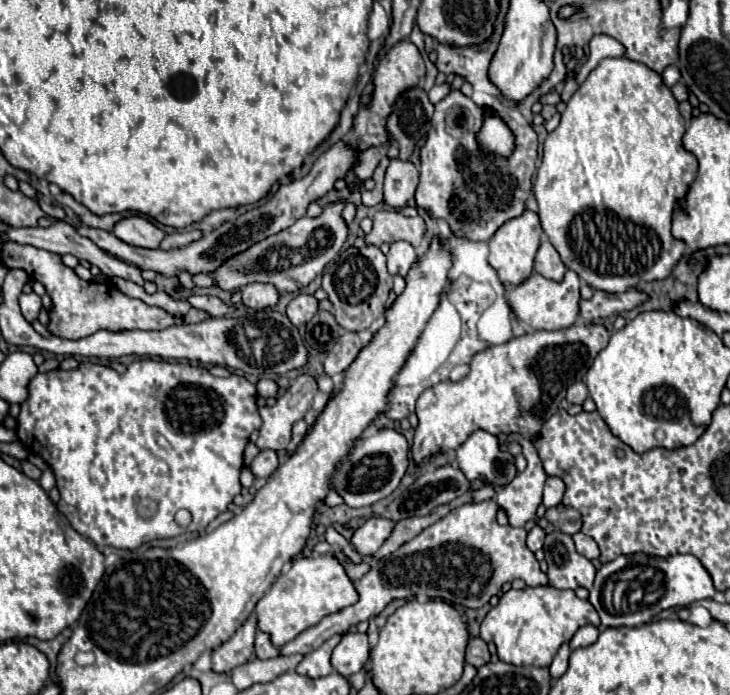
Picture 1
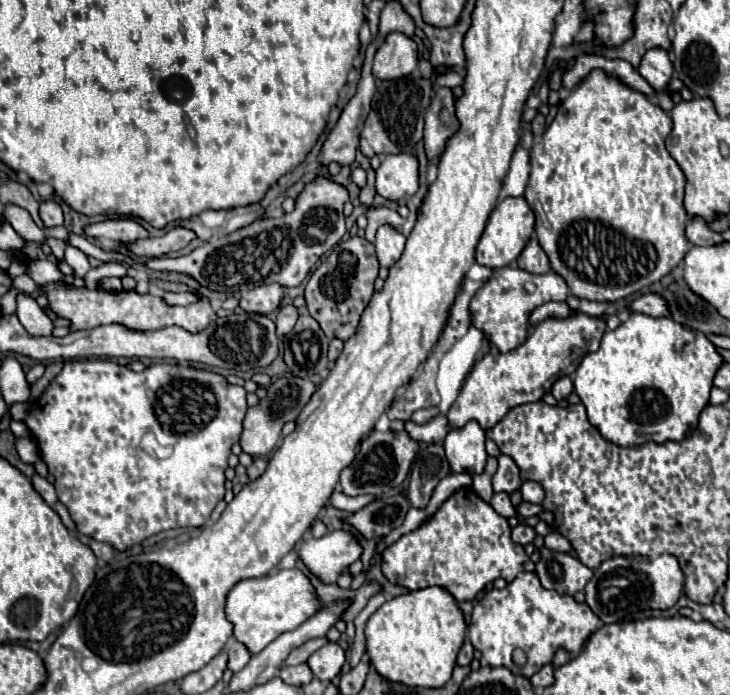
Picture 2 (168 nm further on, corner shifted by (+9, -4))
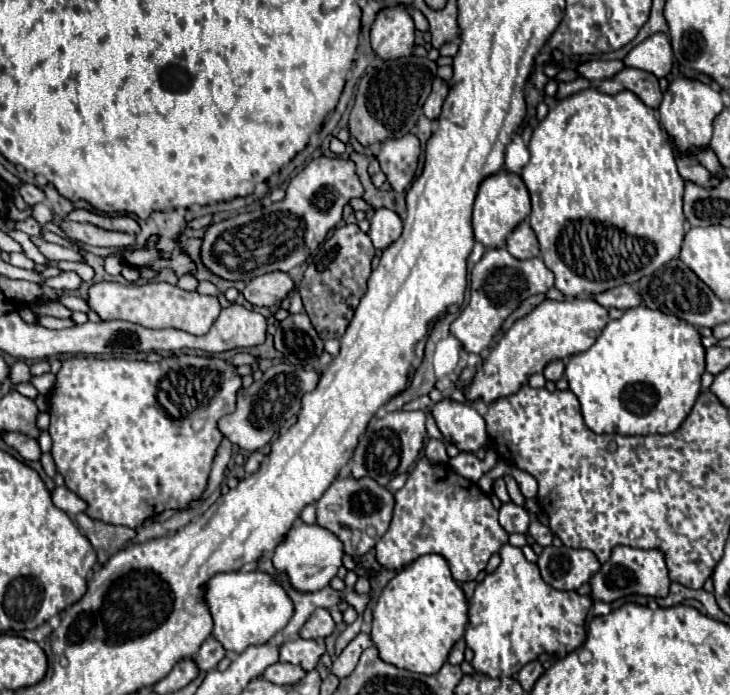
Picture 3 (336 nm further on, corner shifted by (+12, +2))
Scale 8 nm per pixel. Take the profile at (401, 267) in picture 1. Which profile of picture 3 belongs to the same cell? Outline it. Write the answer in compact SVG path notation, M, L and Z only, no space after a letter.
M378 208L370 220L370 230L368 236L374 244L374 248L384 250L388 244L396 242L402 232L402 220L394 210L388 208Z

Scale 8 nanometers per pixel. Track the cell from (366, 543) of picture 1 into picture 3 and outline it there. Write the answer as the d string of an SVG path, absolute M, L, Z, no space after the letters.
M302 524L290 528L290 532L284 536L284 540L274 548L272 564L278 572L286 574L290 584L298 592L318 592L324 586L330 584L330 580L336 576L338 568L342 566L344 548L340 548L340 540L332 536L332 532L324 532L318 524Z

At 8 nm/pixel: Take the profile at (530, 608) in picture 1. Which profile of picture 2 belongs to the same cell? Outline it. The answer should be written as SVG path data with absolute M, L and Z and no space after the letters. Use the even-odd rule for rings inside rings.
M527 572L527 574L521 574L519 578L515 578L515 582L509 582L507 588L503 588L503 590L493 588L491 592L485 594L483 600L477 602L477 606L473 608L473 616L471 616L469 636L471 636L473 648L481 652L481 664L483 666L485 664L487 666L505 666L513 674L523 674L523 676L531 678L541 666L545 666L547 662L553 660L557 648L565 648L571 656L577 656L581 652L585 640L597 628L601 628L601 622L599 622L599 618L595 618L595 614L591 612L591 608L587 604L579 604L573 600L573 596L559 594L557 590L543 590L537 574ZM515 648L521 648L527 656L527 662L523 666L517 666L513 662L513 650Z

